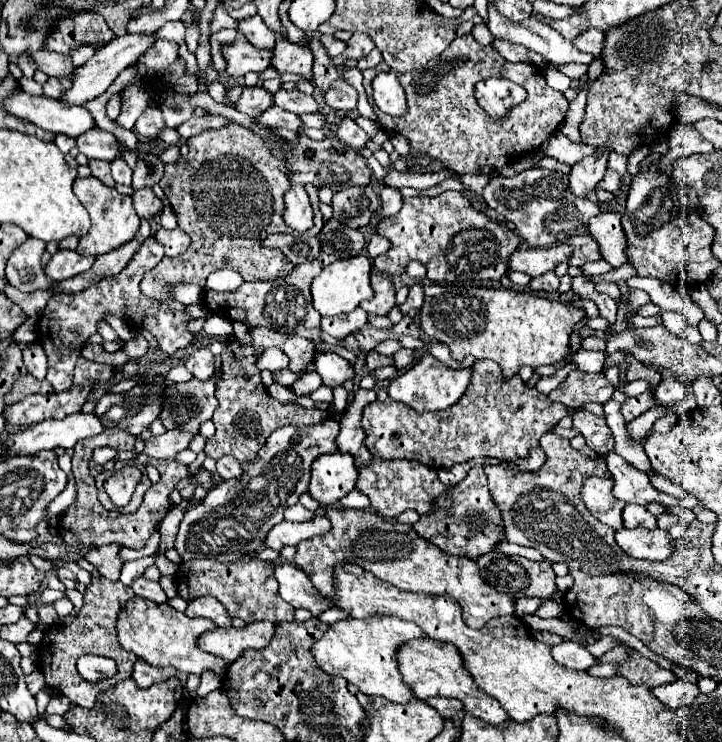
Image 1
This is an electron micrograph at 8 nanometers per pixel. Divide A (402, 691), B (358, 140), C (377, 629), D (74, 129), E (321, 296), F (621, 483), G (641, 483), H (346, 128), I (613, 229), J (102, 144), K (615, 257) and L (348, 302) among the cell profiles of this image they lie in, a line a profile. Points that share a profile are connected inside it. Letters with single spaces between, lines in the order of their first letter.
A C
B H
D
E L
F G
I K
J

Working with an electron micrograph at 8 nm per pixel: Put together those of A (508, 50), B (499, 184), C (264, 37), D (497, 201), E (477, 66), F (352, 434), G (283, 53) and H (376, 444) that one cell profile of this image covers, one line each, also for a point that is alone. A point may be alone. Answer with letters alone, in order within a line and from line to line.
A
B D
C
E
F
G
H

